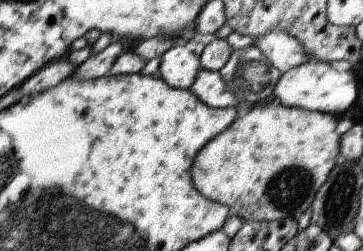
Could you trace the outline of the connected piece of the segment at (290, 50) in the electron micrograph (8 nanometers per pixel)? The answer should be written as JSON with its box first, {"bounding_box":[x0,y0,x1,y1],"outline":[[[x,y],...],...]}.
{"bounding_box":[255,30,313,74],"outline":[[[272,30],[268,35],[255,38],[255,44],[269,59],[269,62],[278,68],[281,74],[292,68],[313,60],[305,47],[290,34]]]}

